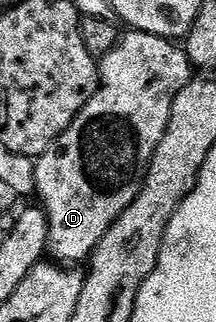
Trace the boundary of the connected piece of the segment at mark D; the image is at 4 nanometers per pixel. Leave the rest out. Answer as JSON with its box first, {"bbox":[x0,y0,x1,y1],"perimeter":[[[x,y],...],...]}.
{"bbox":[33,30,190,264],"perimeter":[[[126,30],[114,47],[99,59],[97,91],[68,129],[42,155],[36,156],[33,168],[33,187],[42,195],[39,203],[49,218],[47,251],[58,264],[84,264],[99,241],[103,241],[107,229],[111,229],[131,201],[135,201],[145,170],[173,116],[177,95],[190,78],[189,59],[176,42],[142,31]]]}

